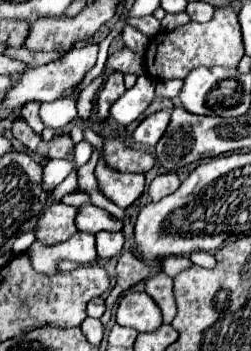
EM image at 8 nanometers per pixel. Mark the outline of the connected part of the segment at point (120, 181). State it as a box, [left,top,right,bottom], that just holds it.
[97,159,145,209]

